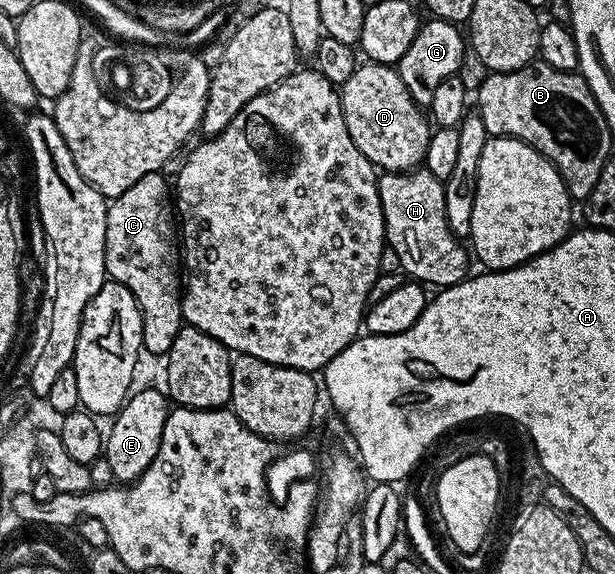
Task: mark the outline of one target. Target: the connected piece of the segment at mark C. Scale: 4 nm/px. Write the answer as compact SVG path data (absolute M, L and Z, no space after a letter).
M162 171L153 174L145 174L145 178L141 178L137 182L133 182L133 186L129 186L129 190L125 190L125 194L114 197L107 206L107 221L105 222L105 266L107 267L107 275L110 279L116 280L121 286L125 286L133 294L135 301L139 303L139 312L143 315L143 352L166 357L167 351L173 346L173 338L177 338L180 328L184 327L183 319L183 297L181 295L181 252L177 247L177 216L173 211L173 192L169 187L168 177L164 176Z

